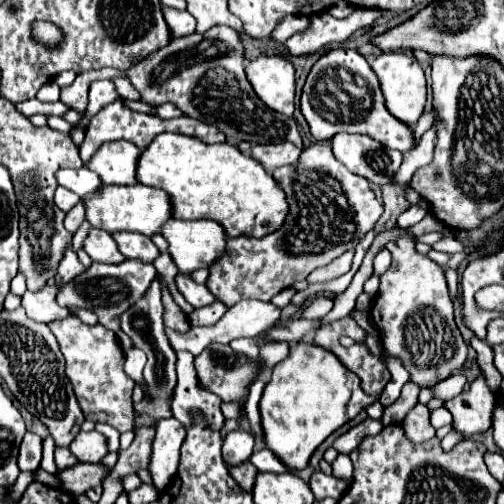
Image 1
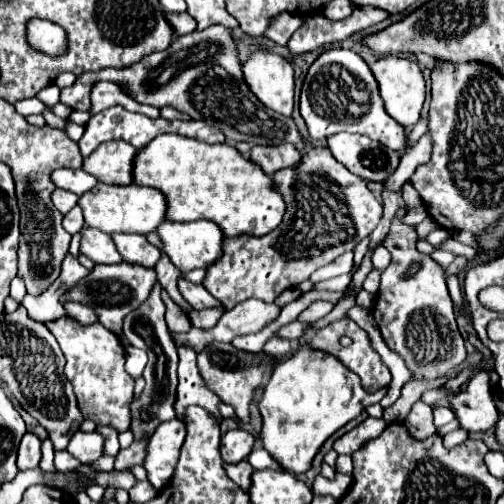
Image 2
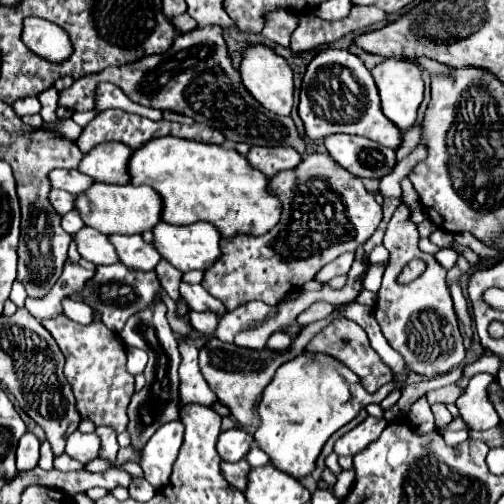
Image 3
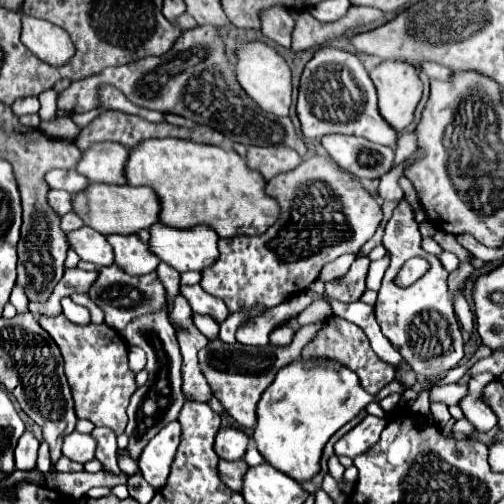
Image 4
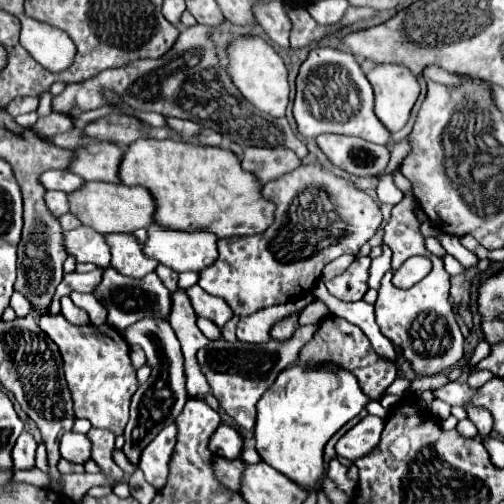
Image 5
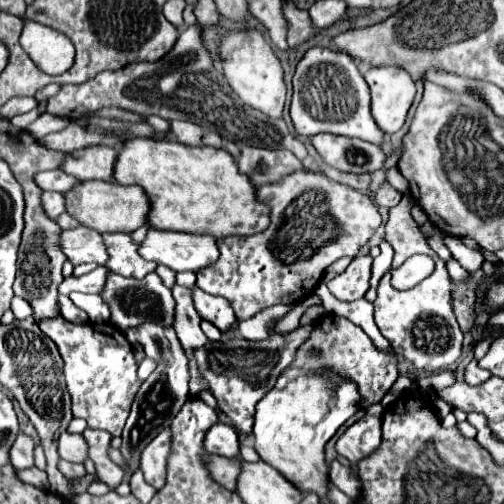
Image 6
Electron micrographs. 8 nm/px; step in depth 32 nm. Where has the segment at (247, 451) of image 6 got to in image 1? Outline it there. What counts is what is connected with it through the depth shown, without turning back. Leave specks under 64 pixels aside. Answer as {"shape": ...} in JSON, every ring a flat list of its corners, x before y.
{"shape":[[254,450,254,454,250,456,250,462,260,470,260,472,284,472,286,466,268,450]]}

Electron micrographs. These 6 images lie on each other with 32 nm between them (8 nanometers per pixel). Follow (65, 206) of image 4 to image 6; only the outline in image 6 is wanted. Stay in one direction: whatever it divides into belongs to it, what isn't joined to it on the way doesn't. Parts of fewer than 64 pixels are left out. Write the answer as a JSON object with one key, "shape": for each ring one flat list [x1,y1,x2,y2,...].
{"shape":[[44,192,42,194,42,208,48,218,58,218,64,212,64,194,60,192]]}

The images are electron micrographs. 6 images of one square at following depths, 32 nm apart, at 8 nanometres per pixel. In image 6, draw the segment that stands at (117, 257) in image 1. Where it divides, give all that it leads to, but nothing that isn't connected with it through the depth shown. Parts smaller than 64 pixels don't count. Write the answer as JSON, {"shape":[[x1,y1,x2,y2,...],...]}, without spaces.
{"shape":[[88,226,62,230,60,232,60,248,74,266,84,264,84,262,106,264,106,260,108,260,102,236]]}

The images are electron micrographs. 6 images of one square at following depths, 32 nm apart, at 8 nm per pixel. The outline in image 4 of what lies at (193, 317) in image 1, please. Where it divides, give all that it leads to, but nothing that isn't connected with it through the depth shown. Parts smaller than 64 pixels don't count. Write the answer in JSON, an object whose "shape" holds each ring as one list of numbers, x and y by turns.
{"shape":[[194,314,194,324,196,324,196,328,198,328,208,340,218,338,218,328,220,328,220,326,216,324,214,318,202,316,202,314]]}

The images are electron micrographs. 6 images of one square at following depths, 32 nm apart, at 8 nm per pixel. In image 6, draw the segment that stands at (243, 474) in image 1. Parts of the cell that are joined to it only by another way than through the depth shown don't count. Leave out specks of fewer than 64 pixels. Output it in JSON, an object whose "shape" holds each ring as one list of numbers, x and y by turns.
{"shape":[[204,454,204,466,208,468,208,472,210,472,212,480,216,480,216,484,224,486,226,490,236,488,236,476,240,472,240,464,236,458]]}

